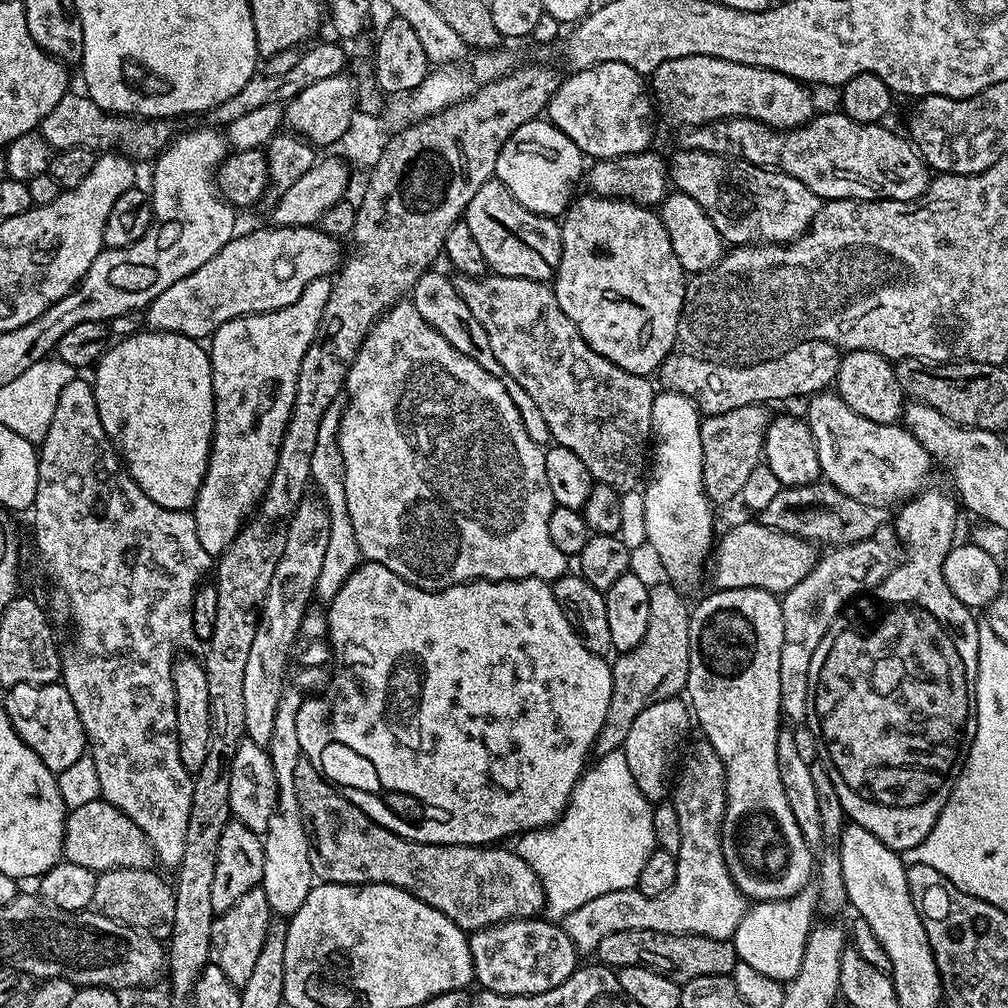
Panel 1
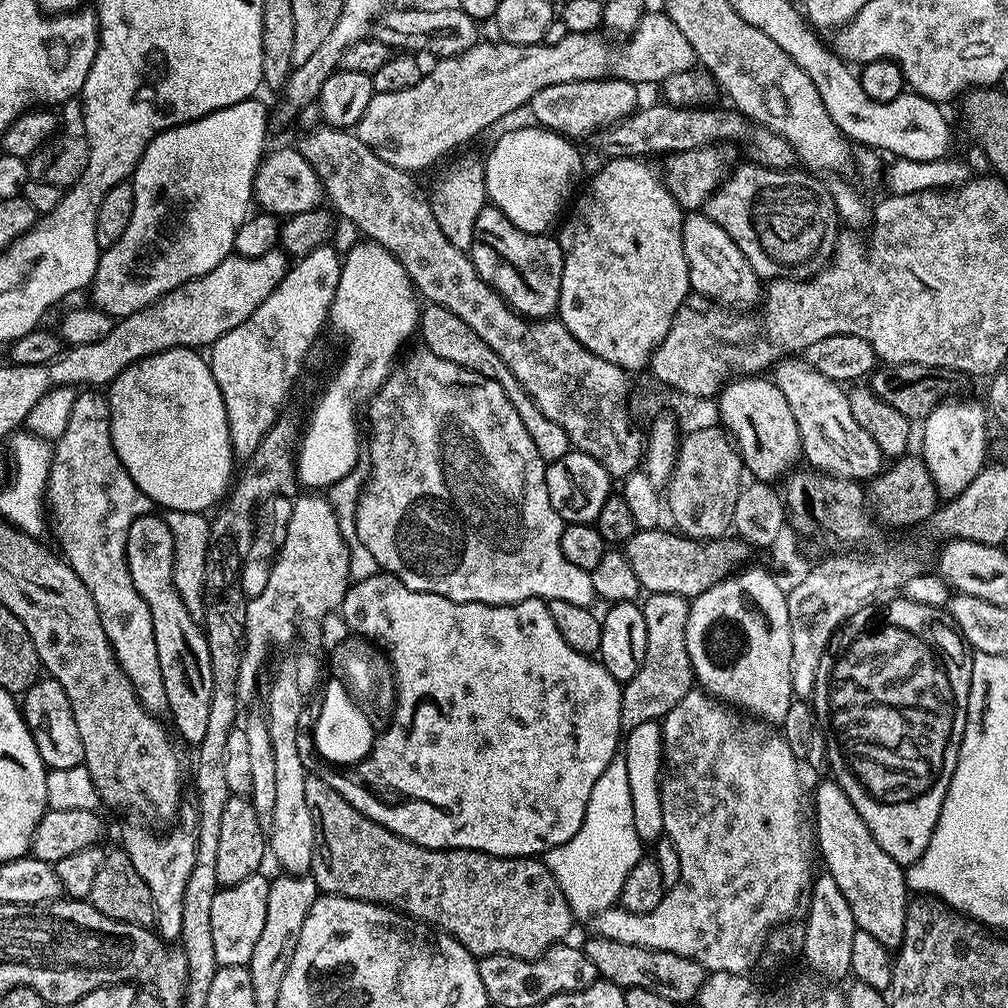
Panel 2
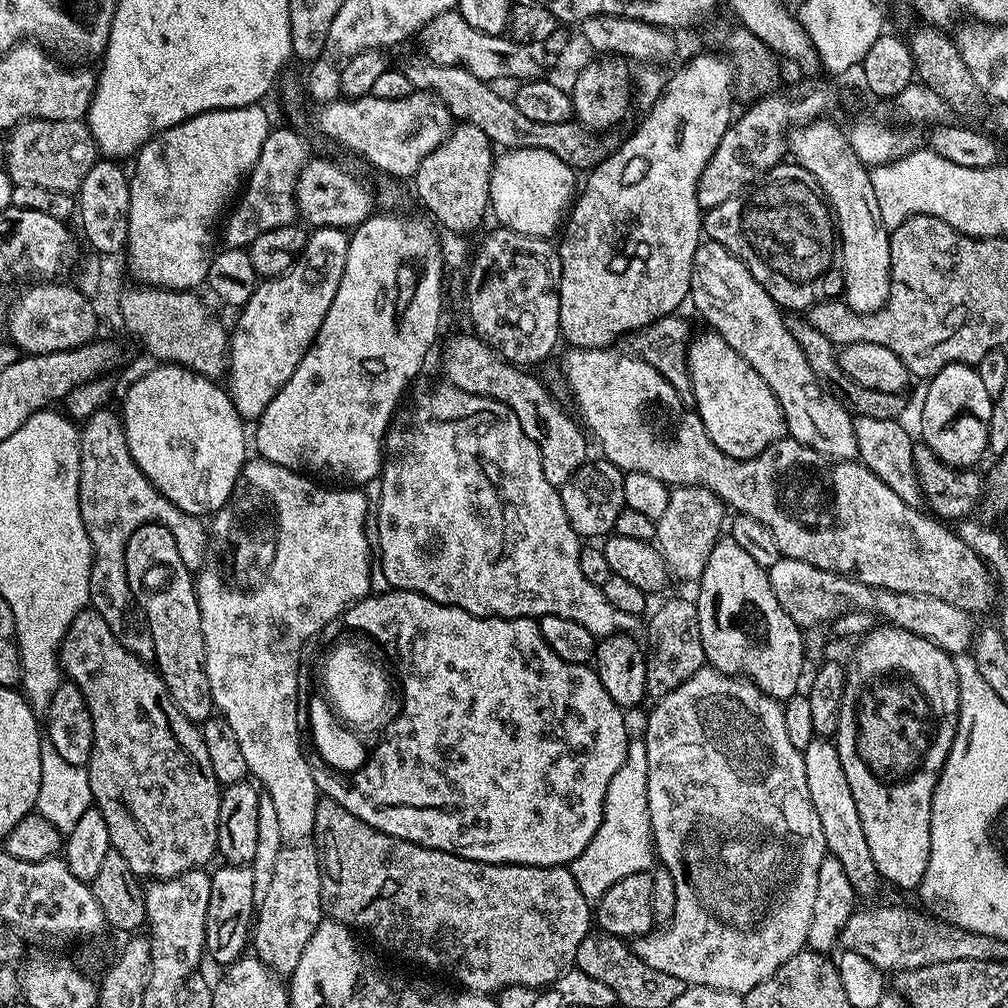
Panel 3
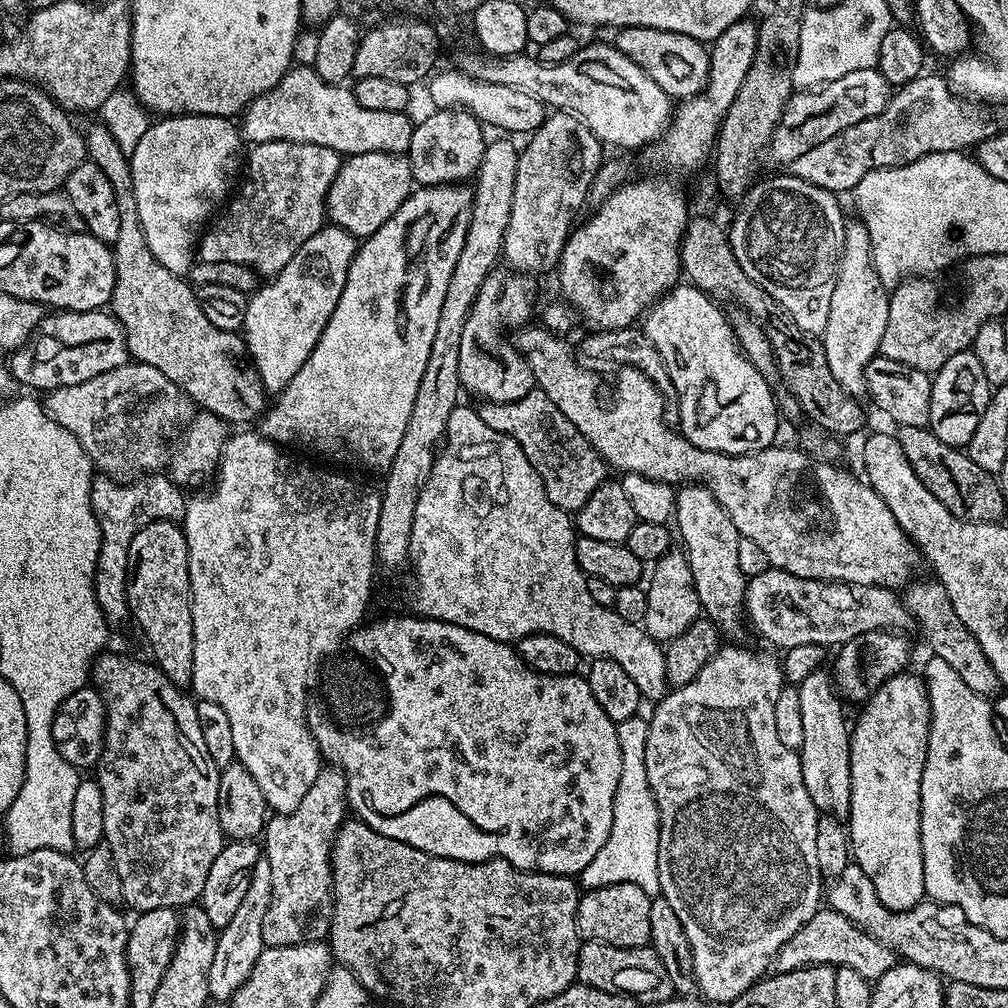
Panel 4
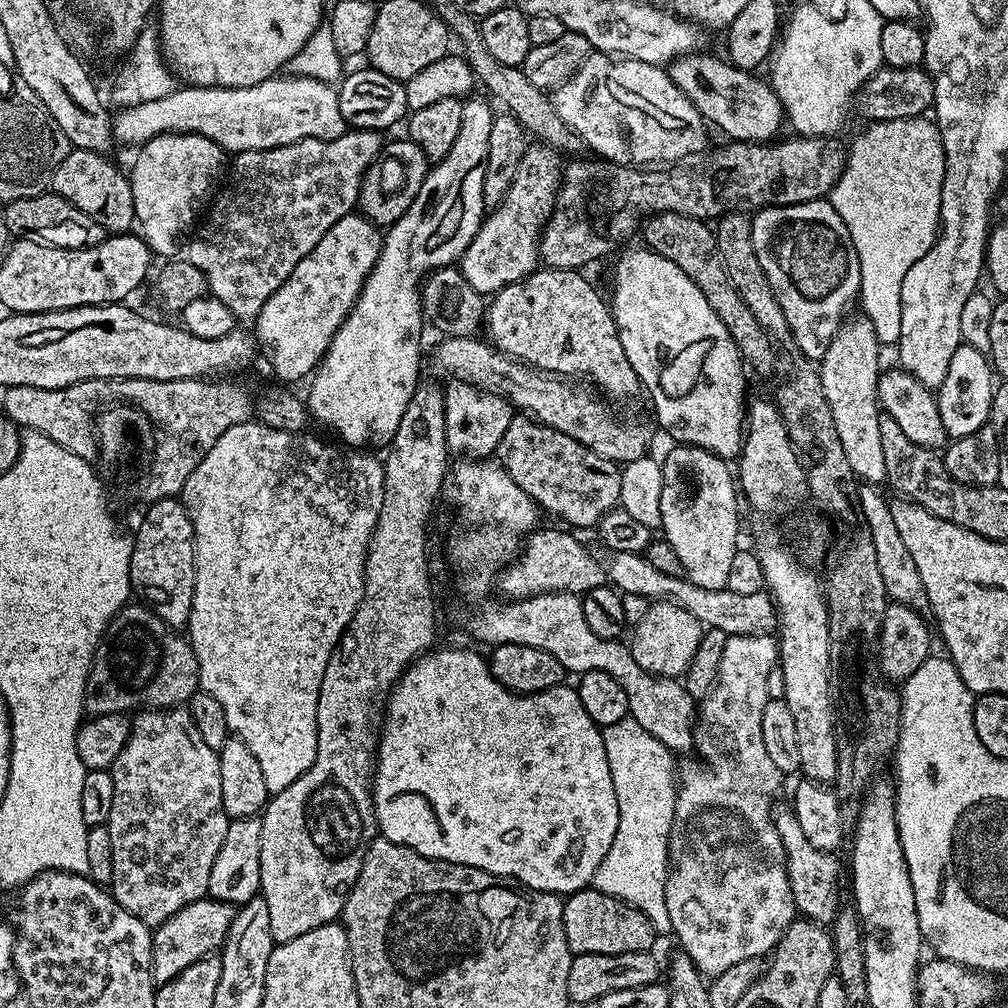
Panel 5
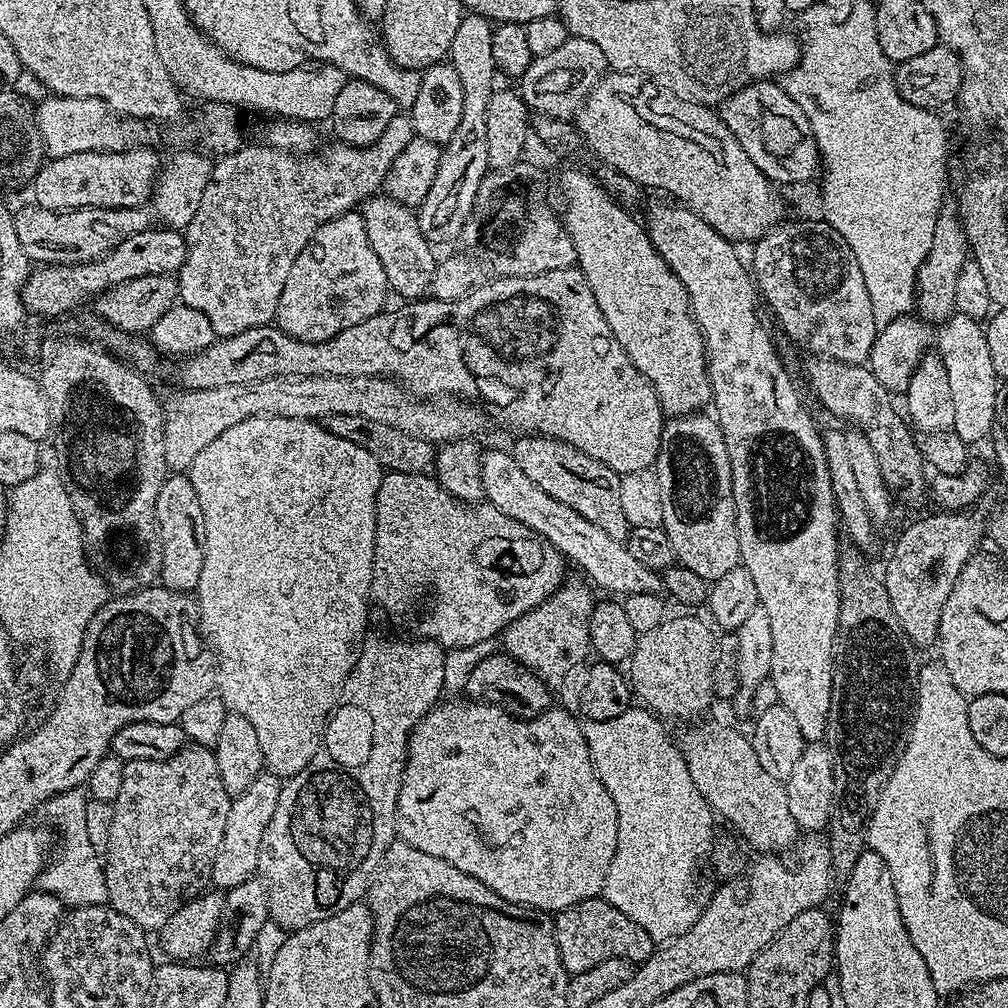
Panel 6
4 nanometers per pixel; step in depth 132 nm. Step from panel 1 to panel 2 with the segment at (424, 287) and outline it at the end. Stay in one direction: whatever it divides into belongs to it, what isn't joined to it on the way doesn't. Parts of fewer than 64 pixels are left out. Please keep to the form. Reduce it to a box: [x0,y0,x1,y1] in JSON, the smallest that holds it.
[418,304,570,462]

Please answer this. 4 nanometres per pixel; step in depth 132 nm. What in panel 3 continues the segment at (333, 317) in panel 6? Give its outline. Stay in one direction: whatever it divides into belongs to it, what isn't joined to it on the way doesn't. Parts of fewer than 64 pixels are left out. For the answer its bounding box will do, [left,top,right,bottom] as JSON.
[226,228,349,422]

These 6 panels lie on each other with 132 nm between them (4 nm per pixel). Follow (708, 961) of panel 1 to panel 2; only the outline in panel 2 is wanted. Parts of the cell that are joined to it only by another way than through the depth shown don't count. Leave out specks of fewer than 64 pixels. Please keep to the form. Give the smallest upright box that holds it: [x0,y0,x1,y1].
[582,934,706,1006]

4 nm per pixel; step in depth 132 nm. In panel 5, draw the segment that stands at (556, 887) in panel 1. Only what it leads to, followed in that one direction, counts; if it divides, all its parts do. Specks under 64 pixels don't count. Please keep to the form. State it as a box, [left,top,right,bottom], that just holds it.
[591,715,678,933]

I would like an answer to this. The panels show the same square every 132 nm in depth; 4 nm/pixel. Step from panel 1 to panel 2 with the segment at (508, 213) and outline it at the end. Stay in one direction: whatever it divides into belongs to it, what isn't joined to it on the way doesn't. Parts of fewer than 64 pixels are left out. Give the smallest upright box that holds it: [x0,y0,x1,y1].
[470,206,564,320]

